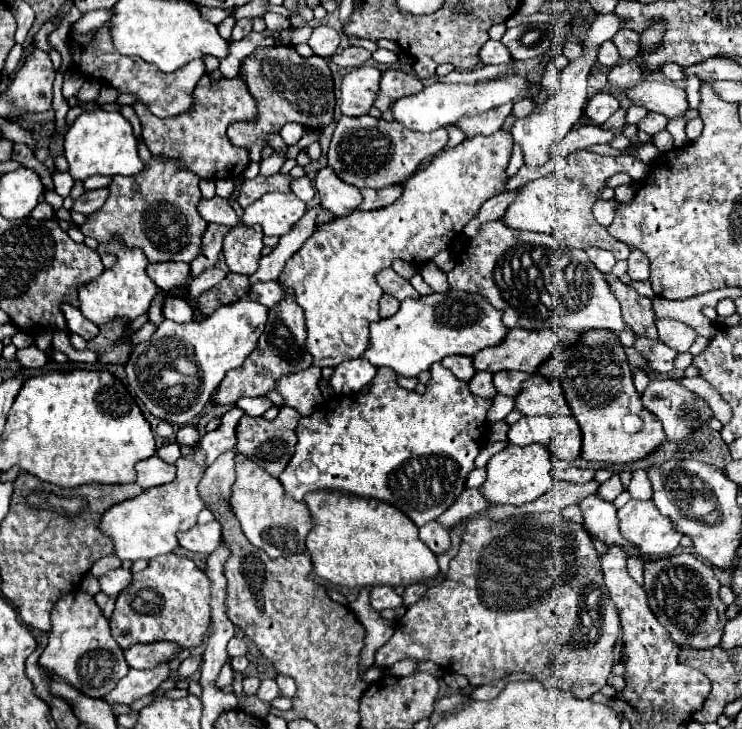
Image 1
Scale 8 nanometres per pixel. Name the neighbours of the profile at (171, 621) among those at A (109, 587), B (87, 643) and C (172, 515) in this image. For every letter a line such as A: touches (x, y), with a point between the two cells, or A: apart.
A: touches (124, 587)
B: touches (113, 636)
C: touches (161, 554)

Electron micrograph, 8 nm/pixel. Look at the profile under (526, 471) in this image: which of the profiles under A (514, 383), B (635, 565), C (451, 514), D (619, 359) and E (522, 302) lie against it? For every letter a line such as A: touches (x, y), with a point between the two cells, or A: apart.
A: apart
B: apart
C: touches (484, 497)
D: apart
E: apart

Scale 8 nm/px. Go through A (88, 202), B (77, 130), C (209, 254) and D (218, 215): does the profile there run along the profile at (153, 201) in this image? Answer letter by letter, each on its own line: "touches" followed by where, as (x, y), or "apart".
A: touches (103, 204)
B: touches (136, 173)
C: touches (201, 244)
D: touches (200, 213)

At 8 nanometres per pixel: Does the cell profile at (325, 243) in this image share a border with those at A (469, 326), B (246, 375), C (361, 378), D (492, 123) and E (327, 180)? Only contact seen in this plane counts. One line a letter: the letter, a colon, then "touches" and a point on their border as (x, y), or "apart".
A: touches (369, 335)
B: touches (304, 322)
C: touches (348, 359)
D: touches (483, 135)
E: touches (347, 215)

